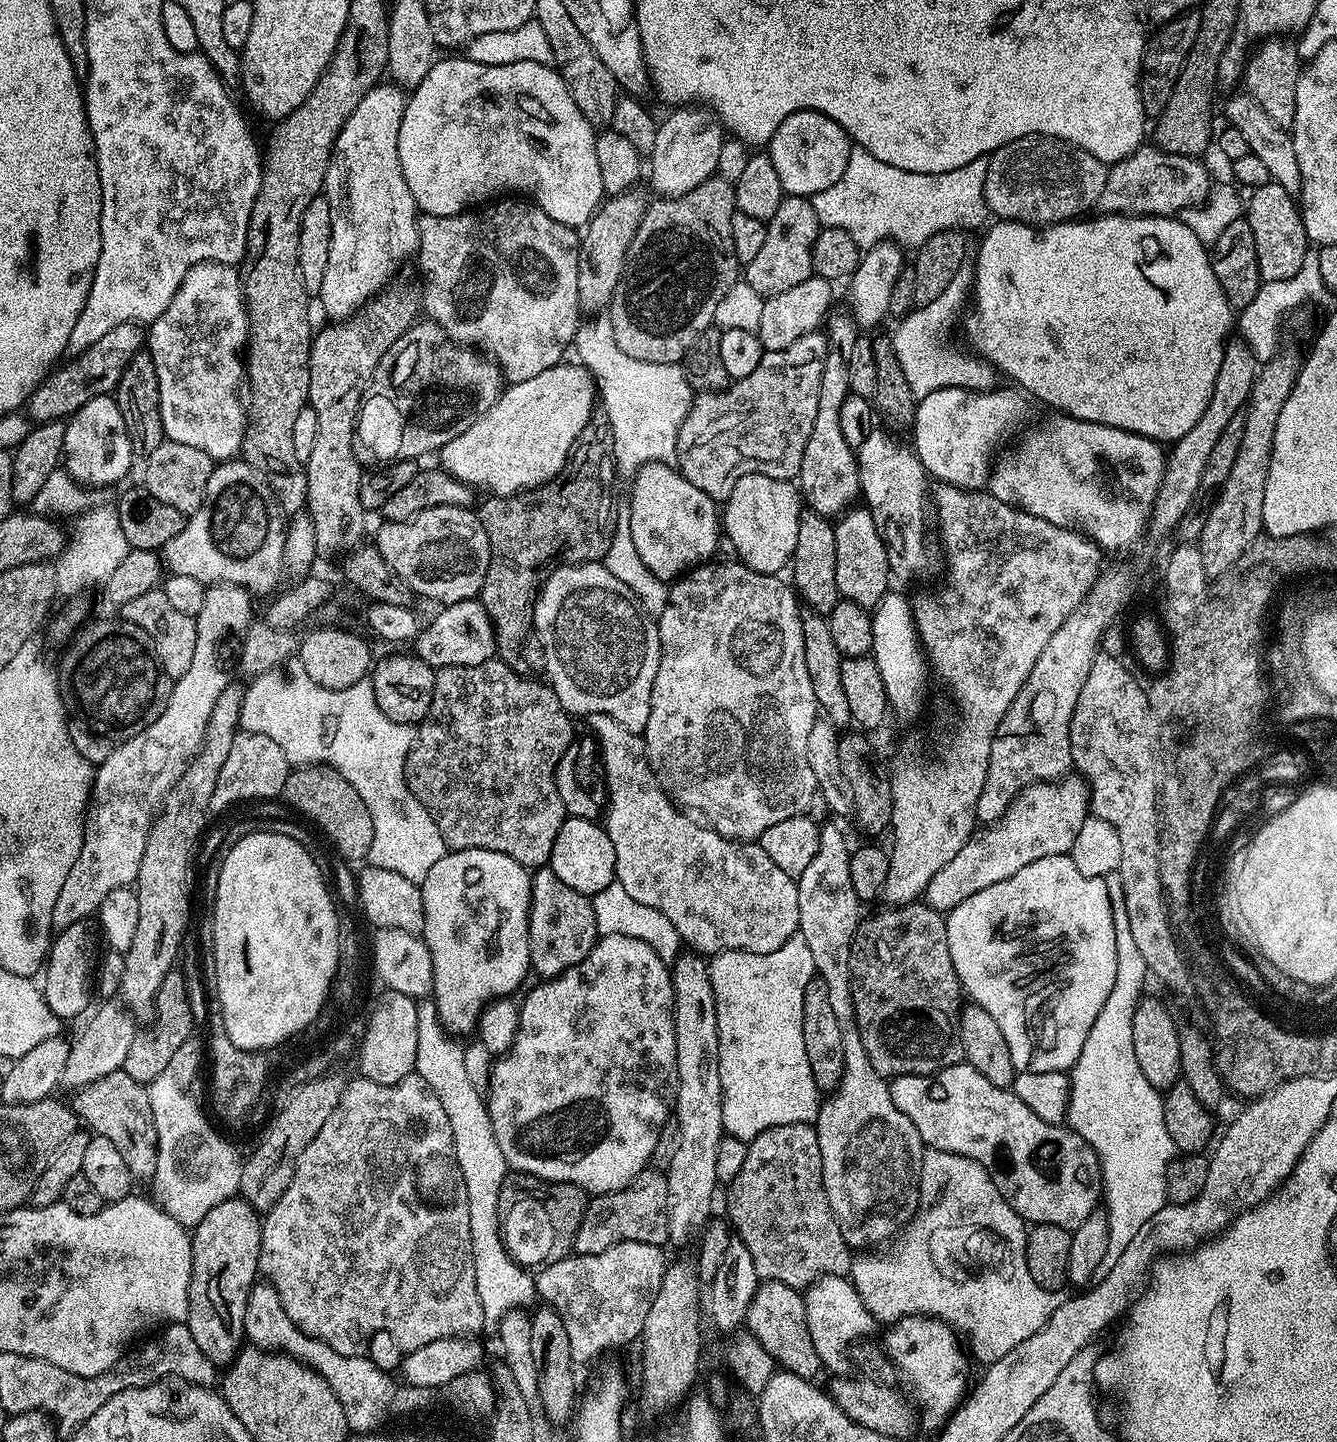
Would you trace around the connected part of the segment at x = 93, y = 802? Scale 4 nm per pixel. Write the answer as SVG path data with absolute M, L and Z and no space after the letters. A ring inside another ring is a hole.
M162 710L146 730L117 743L106 762L95 769L82 850L74 866L70 866L70 874L62 882L62 891L54 902L52 927L56 932L99 913L102 898L110 890L135 885L152 823L158 819L174 782L182 778L188 763L200 753L205 730L204 712Z

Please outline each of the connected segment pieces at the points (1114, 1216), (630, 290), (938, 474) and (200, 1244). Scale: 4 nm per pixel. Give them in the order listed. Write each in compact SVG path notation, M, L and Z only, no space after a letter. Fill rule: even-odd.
M1111 872L1109 876L1104 877L1104 881L1114 914L1118 975L1114 977L1114 986L1110 989L1110 998L1106 998L1106 1006L1102 1006L1094 1026L1090 1026L1090 1034L1082 1045L1082 1054L1078 1054L1078 1062L1070 1069L1071 1088L1066 1124L1072 1131L1086 1138L1094 1154L1098 1154L1102 1200L1106 1205L1108 1228L1112 1231L1113 1241L1118 1242L1120 1248L1125 1248L1130 1246L1130 1242L1134 1242L1134 1237L1138 1235L1138 1230L1142 1230L1142 1225L1150 1222L1150 1218L1154 1218L1154 1214L1158 1214L1158 1210L1162 1210L1164 1205L1169 1203L1166 1178L1177 1150L1174 1142L1170 1142L1170 1134L1166 1134L1164 1097L1161 1089L1146 1082L1138 1066L1138 1058L1134 1058L1134 1010L1145 995L1144 983L1150 980L1150 973L1130 931L1130 918L1126 914L1126 894L1122 894L1122 878L1119 872Z
M713 178L694 186L681 196L656 198L649 203L646 214L638 226L638 234L634 234L634 242L630 242L630 250L626 254L626 264L622 270L622 278L612 295L612 303L606 309L606 315L612 322L614 342L618 342L618 350L622 354L630 354L630 358L638 358L638 362L654 362L655 364L680 364L686 350L700 334L702 334L714 321L714 310L718 310L718 302L738 282L742 272L740 260L734 254L734 238L730 234L730 218L736 213L736 189L727 180Z
M997 386L987 392L943 388L917 399L910 444L929 477L940 484L969 490L980 490L987 485L996 447L1006 443L1028 416L1029 401L1015 387L1007 387Z
M233 1198L218 1202L191 1233L192 1273L186 1323L202 1354L217 1366L231 1364L246 1340L246 1302L260 1271L261 1227L261 1213L244 1199Z

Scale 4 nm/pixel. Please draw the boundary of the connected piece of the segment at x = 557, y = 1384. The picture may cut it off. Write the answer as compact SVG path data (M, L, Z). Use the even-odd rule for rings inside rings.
M540 1306L536 1313L531 1313L532 1325L530 1326L530 1343L533 1351L534 1361L537 1362L538 1390L541 1391L541 1406L544 1411L544 1418L555 1426L561 1426L573 1419L574 1413L578 1408L578 1396L576 1400L576 1372L570 1354L569 1335L563 1326L562 1318L556 1313L555 1309L549 1306Z

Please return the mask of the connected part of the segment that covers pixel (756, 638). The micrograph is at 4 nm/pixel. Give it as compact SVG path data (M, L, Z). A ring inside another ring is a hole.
M705 562L691 569L687 574L681 575L668 589L666 610L662 610L658 618L660 630L658 674L654 678L654 686L650 694L650 718L646 718L642 735L644 744L648 748L648 758L652 761L653 768L662 777L667 791L677 805L685 809L693 808L693 810L688 809L693 813L701 812L705 816L703 819L712 829L728 840L756 842L766 830L770 830L770 826L778 822L786 822L786 818L791 816L801 815L807 809L804 807L811 802L812 796L814 800L817 795L818 789L814 769L810 766L806 740L810 738L810 730L817 719L818 705L814 698L814 686L810 686L810 673L806 670L806 650L802 650L802 622L800 621L802 608L798 603L793 585L779 575L771 576L755 572L739 562L716 563Z

